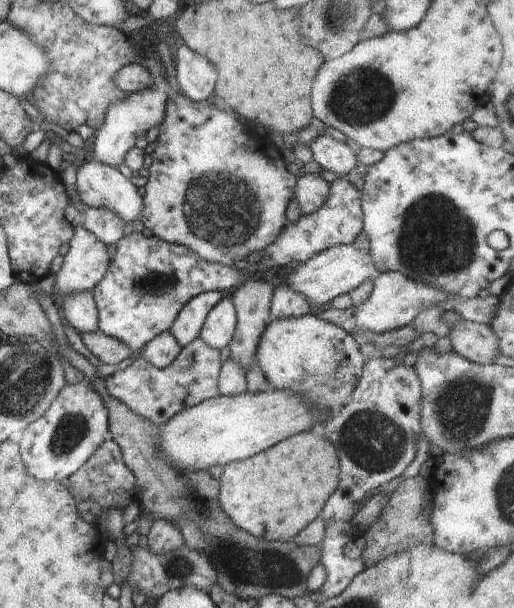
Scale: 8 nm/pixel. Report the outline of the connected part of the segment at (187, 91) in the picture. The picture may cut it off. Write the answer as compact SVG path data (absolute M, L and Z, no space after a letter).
M186 45L180 46L175 64L176 79L183 96L201 102L214 95L217 70L205 56L191 52Z

